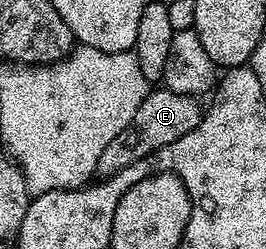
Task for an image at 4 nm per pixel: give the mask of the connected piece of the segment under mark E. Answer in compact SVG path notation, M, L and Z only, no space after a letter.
M163 86L157 88L157 92L156 89L149 91L142 106L138 106L134 118L130 118L130 126L114 134L106 150L102 150L102 156L98 158L96 166L97 177L107 178L119 172L124 173L126 166L134 166L134 162L142 162L146 157L162 150L162 146L170 146L170 142L178 142L182 134L188 134L190 130L194 130L194 126L198 126L202 115L202 104L200 108L201 101L197 97L171 92Z

